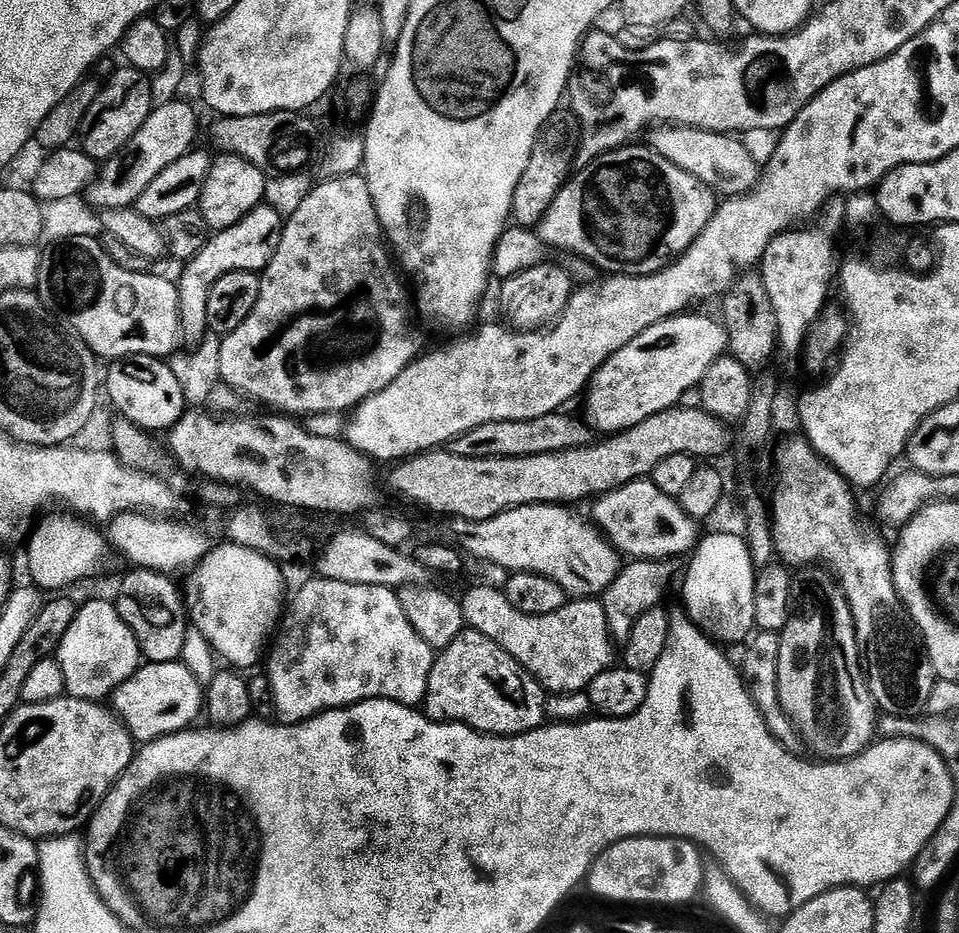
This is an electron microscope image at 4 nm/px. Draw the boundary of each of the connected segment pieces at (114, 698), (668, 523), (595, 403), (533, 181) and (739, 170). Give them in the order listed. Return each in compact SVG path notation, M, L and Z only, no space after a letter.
M183 662L145 663L110 697L111 707L137 745L191 729L206 708L206 688Z
M636 480L601 497L595 504L595 523L625 557L666 560L668 556L689 555L699 543L699 523L682 510L675 497L663 494L650 480Z
M681 314L652 324L593 374L586 389L587 423L597 433L624 432L654 414L675 408L686 390L700 385L706 370L728 352L728 331L719 319Z
M558 110L544 123L534 150L530 154L530 166L526 166L526 174L522 174L522 182L518 182L518 190L514 190L511 223L517 228L539 229L544 216L550 210L554 198L569 183L573 175L572 163L576 160L576 152L582 148L582 125L571 111Z
M664 126L659 130L649 131L647 136L647 147L662 154L667 161L678 166L679 169L694 174L706 187L711 188L721 197L742 196L745 192L753 191L762 175L761 165L756 165L751 150L740 141L743 139L735 135L702 131L700 128Z

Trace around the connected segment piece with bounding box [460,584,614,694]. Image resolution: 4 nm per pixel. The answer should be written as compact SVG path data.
M480 584L462 596L460 605L465 625L498 642L508 656L516 659L544 687L545 693L585 691L594 678L613 667L612 635L608 633L606 610L599 599L576 598L554 614L531 616L514 610L499 587Z

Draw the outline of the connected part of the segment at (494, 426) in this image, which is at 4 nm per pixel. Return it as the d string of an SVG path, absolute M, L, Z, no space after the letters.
M563 411L551 412L542 418L521 420L513 418L502 422L486 422L465 436L457 436L450 450L462 458L530 458L534 454L554 454L571 448L584 448L593 443L594 434L587 423L564 416Z

